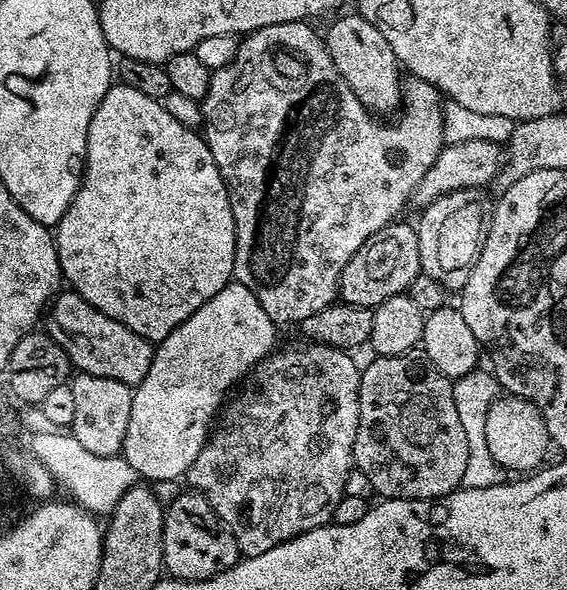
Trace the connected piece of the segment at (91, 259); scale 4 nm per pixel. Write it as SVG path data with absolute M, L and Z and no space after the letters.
M114 84L109 87L103 100L99 100L91 116L91 124L87 128L85 172L81 175L81 186L75 192L67 212L63 212L63 216L56 224L55 241L61 272L64 281L68 285L69 282L73 285L70 286L72 293L79 295L87 304L91 304L91 308L103 312L103 316L111 316L111 320L119 320L119 324L131 328L131 332L156 344L162 342L171 332L175 332L175 328L179 328L179 324L183 324L187 316L191 316L200 306L207 304L207 300L211 300L215 292L229 285L233 278L237 233L225 181L204 137L194 127L179 124L179 120L175 120L175 116L171 116L171 112L167 112L167 108L158 99L143 96L143 92L130 86Z

